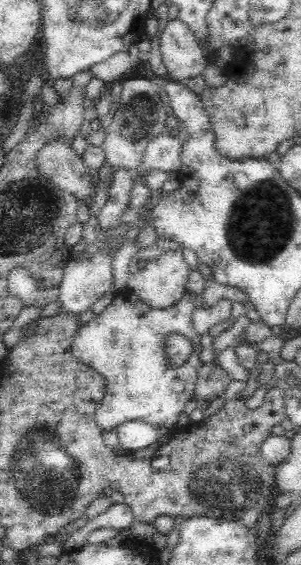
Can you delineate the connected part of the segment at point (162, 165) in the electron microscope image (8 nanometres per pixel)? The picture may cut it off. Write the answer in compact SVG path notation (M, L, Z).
M166 133L157 136L148 143L141 168L158 168L167 173L178 171L181 168L182 145L177 135Z

